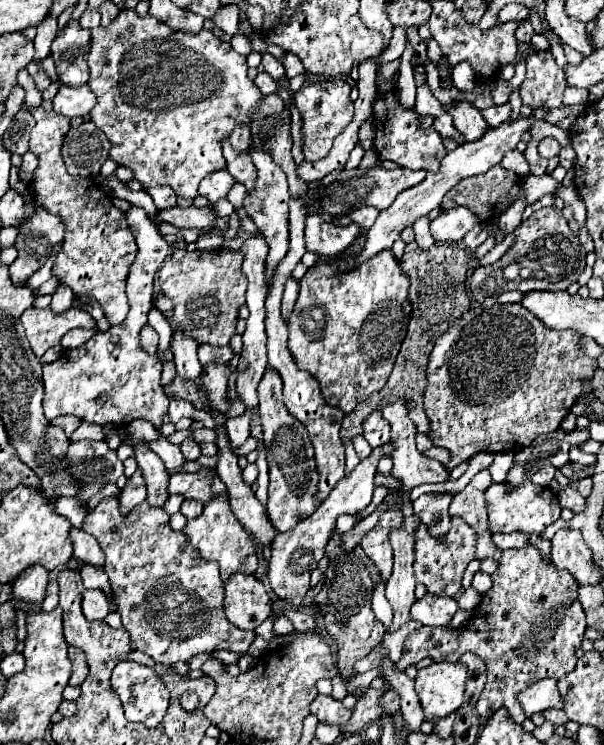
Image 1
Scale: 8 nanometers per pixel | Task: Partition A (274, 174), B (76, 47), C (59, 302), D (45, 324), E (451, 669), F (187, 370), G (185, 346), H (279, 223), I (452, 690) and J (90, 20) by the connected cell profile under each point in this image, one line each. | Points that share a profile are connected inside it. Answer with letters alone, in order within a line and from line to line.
A H
B
C
D
E I
F G
J

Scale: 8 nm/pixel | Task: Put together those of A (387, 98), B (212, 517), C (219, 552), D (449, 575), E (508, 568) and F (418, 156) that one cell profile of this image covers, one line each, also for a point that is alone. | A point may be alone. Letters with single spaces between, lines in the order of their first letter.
A F
B C
D
E

